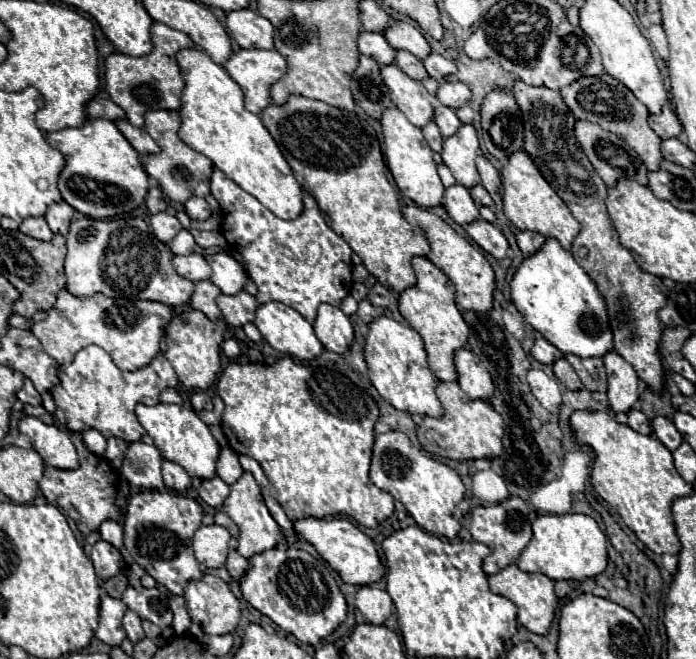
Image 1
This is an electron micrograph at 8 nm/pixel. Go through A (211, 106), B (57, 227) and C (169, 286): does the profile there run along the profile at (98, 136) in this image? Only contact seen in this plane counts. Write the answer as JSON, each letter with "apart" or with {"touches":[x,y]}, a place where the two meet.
{"A":"apart","B":{"touches":[71,206]},"C":{"touches":[98,219]}}

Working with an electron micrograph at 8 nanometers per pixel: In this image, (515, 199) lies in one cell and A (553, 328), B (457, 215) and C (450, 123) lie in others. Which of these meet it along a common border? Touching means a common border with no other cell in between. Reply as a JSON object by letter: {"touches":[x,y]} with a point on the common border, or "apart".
{"A":{"touches":[545,242]},"B":"apart","C":"apart"}

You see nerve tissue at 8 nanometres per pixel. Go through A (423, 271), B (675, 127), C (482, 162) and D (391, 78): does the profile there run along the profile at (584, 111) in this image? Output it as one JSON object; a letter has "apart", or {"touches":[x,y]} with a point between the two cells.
{"A":"apart","B":{"touches":[653,129]},"C":"apart","D":"apart"}

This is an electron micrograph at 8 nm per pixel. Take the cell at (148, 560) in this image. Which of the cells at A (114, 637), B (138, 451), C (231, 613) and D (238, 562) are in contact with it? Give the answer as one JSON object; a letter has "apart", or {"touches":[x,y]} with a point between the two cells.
{"A":"apart","B":{"touches":[154,489]},"C":{"touches":[190,581]},"D":"apart"}

